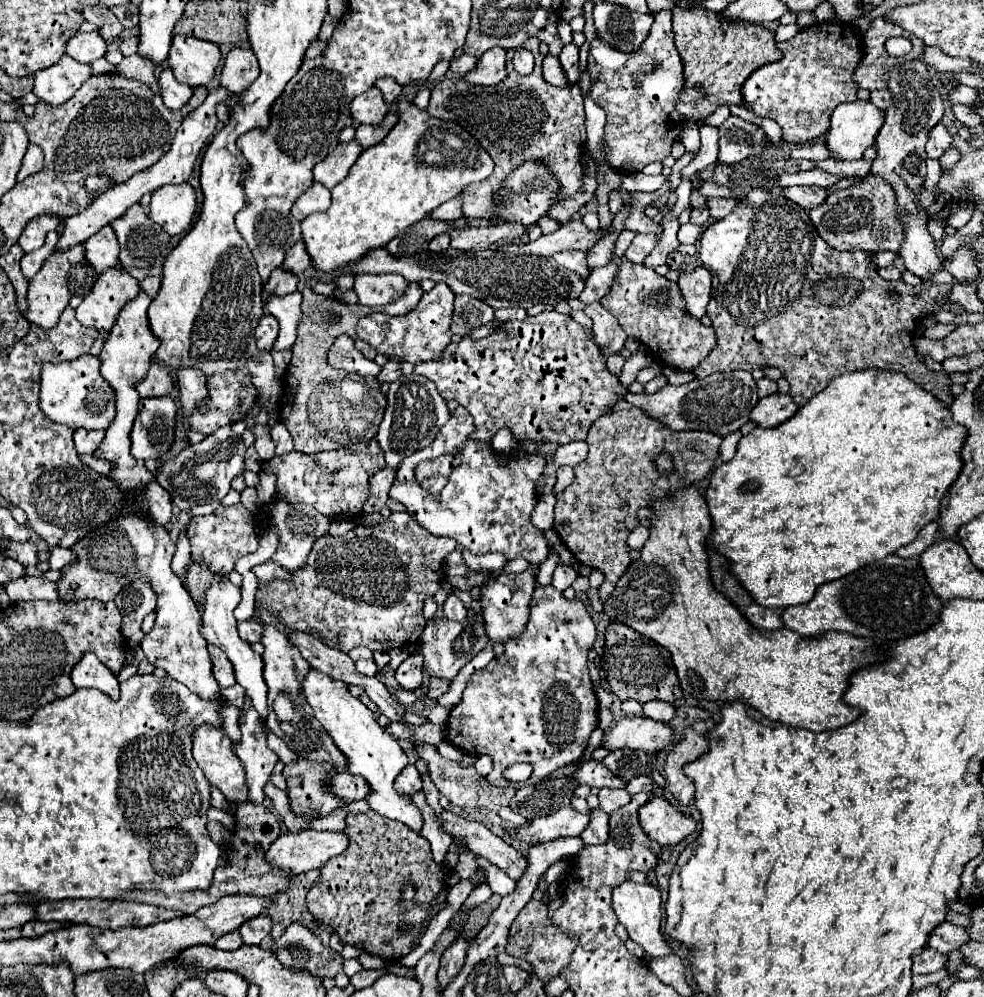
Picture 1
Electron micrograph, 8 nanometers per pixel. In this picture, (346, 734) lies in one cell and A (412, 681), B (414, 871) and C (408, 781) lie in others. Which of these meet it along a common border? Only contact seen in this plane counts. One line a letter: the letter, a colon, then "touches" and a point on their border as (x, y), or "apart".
A: apart
B: touches (395, 820)
C: touches (395, 787)

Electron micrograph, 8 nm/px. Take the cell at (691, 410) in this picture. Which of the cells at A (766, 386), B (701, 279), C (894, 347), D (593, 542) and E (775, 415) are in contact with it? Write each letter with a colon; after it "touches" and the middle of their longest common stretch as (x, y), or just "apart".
A: touches (756, 390)
B: apart
C: touches (723, 372)
D: touches (666, 424)
E: touches (753, 408)

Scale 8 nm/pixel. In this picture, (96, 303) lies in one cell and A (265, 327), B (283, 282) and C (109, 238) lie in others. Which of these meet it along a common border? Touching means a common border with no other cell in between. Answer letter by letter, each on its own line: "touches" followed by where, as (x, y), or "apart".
A: apart
B: apart
C: touches (106, 269)

